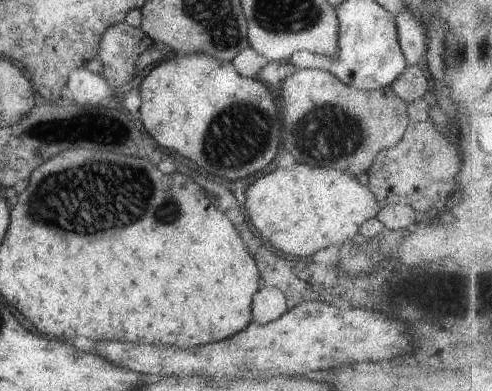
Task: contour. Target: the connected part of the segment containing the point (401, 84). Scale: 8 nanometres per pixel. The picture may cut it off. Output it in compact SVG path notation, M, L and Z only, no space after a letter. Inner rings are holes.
M417 65L407 66L402 74L389 85L389 88L397 98L407 104L429 98L431 93L424 72Z

